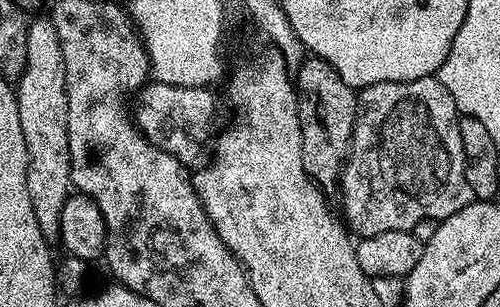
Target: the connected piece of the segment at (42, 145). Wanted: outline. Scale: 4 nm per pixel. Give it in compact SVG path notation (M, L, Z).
M43 16L27 27L25 44L25 72L17 79L17 97L21 132L25 132L27 145L27 183L29 200L33 200L33 212L48 243L59 242L59 217L65 200L71 197L71 157L67 135L67 89L65 88L65 60L61 56L61 44L57 28L50 17Z

